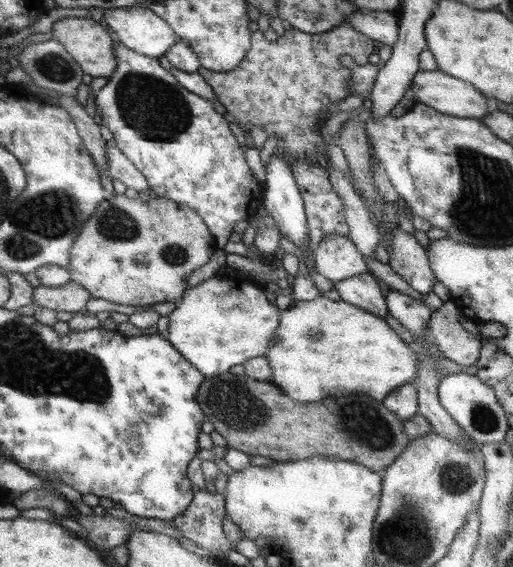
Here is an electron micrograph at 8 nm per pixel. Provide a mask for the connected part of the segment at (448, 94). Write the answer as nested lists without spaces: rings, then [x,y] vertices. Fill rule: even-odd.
[[[420,69],[413,76],[413,82],[411,82],[411,88],[409,89],[413,91],[414,102],[432,106],[435,110],[442,111],[443,114],[455,115],[459,118],[474,118],[481,121],[481,118],[485,118],[487,114],[493,112],[493,109],[497,109],[492,101],[471,83],[439,70]]]

